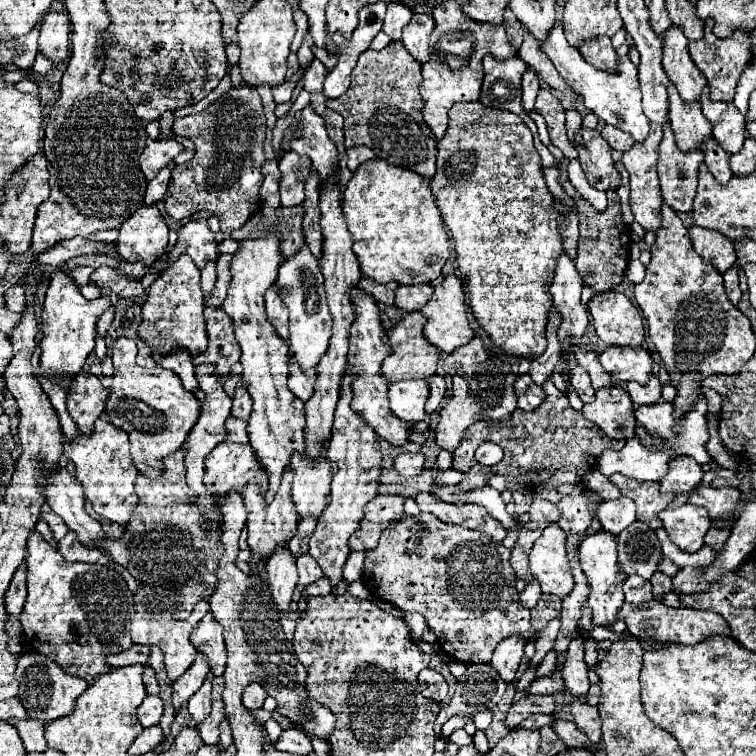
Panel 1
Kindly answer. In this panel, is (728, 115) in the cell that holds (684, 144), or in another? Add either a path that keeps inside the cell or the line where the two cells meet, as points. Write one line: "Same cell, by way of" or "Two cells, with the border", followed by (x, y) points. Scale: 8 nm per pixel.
Two cells, with the border (699, 101), (699, 105), (701, 105), (701, 109), (704, 113), (704, 116), (706, 116), (707, 121), (710, 121), (713, 137)

